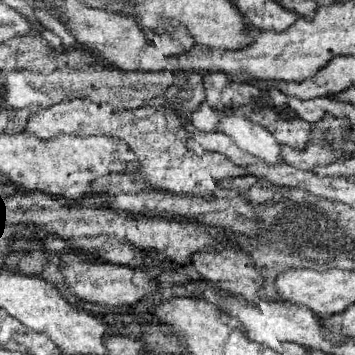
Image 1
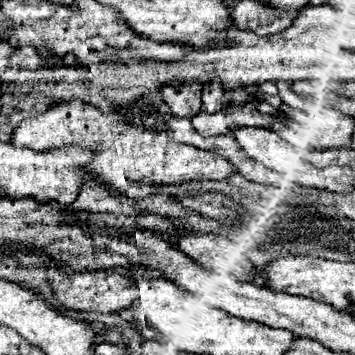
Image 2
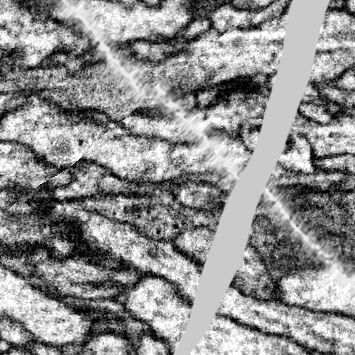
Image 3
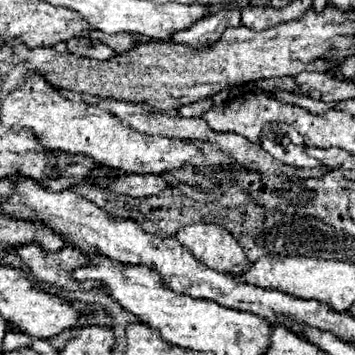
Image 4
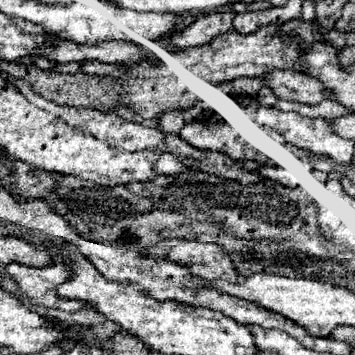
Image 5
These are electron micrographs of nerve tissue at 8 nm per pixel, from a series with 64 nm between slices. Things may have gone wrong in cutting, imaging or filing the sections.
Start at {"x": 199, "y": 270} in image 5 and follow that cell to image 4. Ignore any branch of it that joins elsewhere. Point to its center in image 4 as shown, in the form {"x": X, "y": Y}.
{"x": 216, "y": 246}

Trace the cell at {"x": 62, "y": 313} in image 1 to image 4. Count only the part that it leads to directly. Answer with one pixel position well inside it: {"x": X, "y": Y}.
{"x": 38, "y": 313}

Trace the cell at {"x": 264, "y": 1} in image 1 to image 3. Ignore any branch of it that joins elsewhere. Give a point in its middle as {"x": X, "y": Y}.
{"x": 229, "y": 20}

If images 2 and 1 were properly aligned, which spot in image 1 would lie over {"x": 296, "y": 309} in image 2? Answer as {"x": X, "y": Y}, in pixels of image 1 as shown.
{"x": 293, "y": 316}

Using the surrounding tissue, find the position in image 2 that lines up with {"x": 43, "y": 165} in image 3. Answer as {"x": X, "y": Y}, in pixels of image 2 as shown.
{"x": 52, "y": 172}

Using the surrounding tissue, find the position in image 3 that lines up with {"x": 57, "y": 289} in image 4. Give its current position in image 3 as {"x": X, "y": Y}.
{"x": 55, "y": 297}

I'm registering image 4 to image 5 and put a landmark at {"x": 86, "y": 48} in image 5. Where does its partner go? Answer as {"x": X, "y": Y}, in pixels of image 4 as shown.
{"x": 104, "y": 35}

